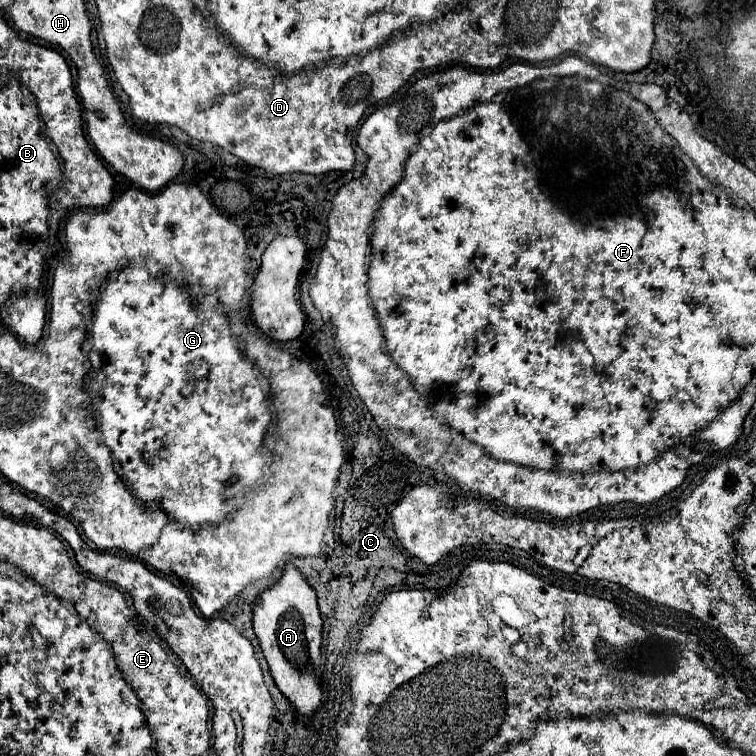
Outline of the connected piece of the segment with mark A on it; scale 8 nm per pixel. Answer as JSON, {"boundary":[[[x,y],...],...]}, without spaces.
{"boundary":[[[286,564],[282,578],[256,598],[256,602],[252,604],[252,622],[276,686],[296,706],[298,714],[310,716],[318,708],[322,698],[322,618],[316,604],[316,592],[296,566]]]}

